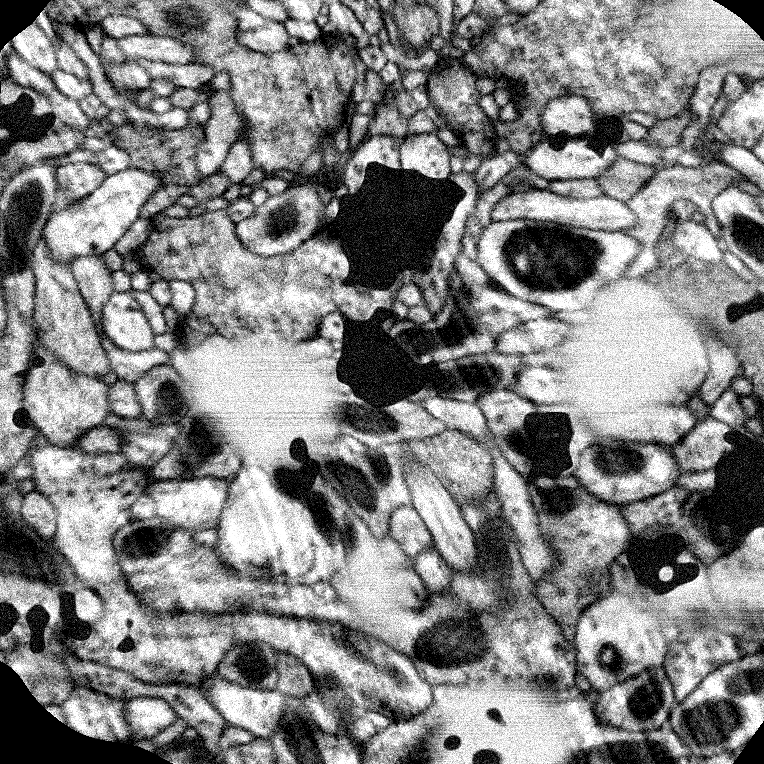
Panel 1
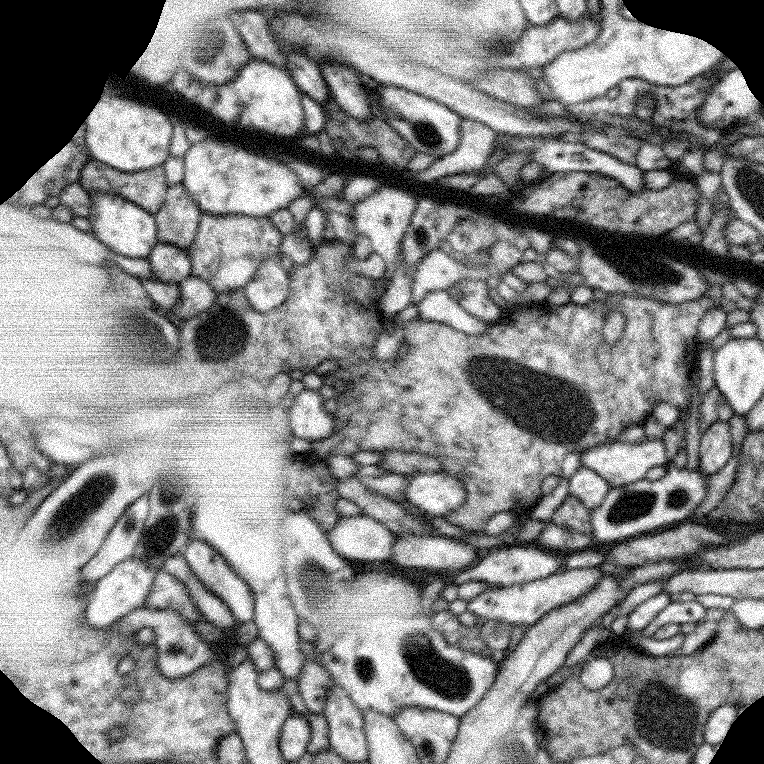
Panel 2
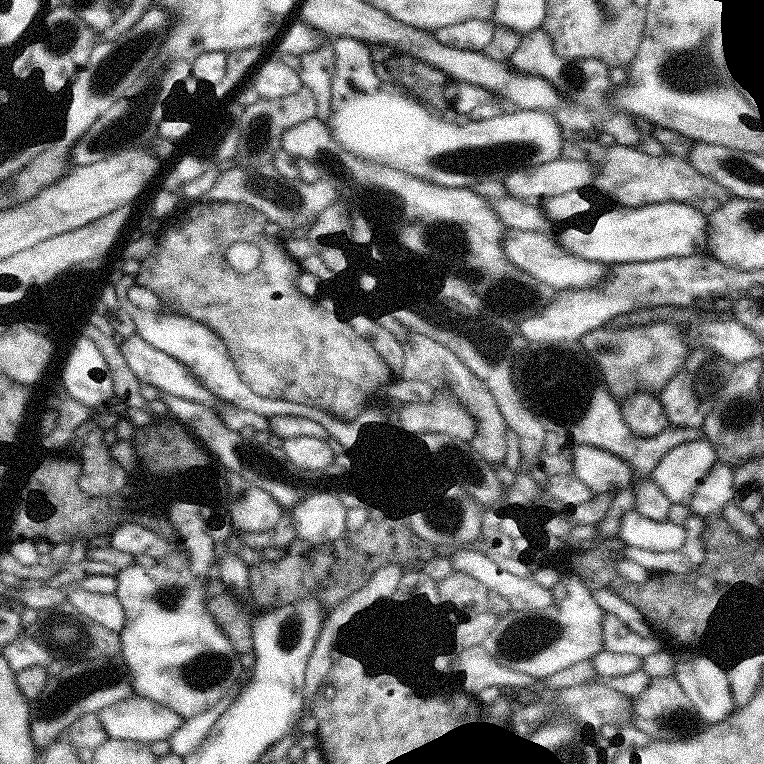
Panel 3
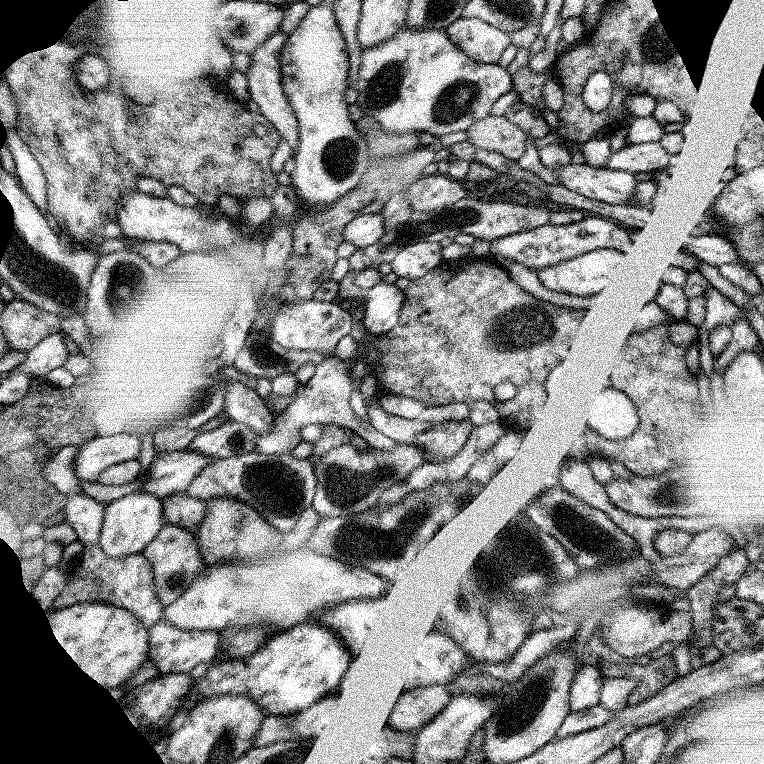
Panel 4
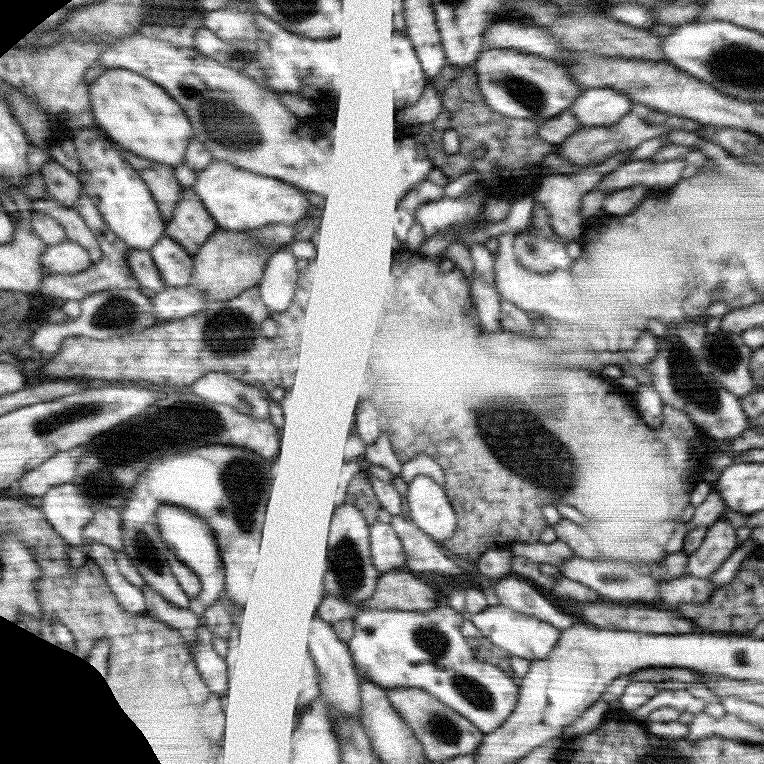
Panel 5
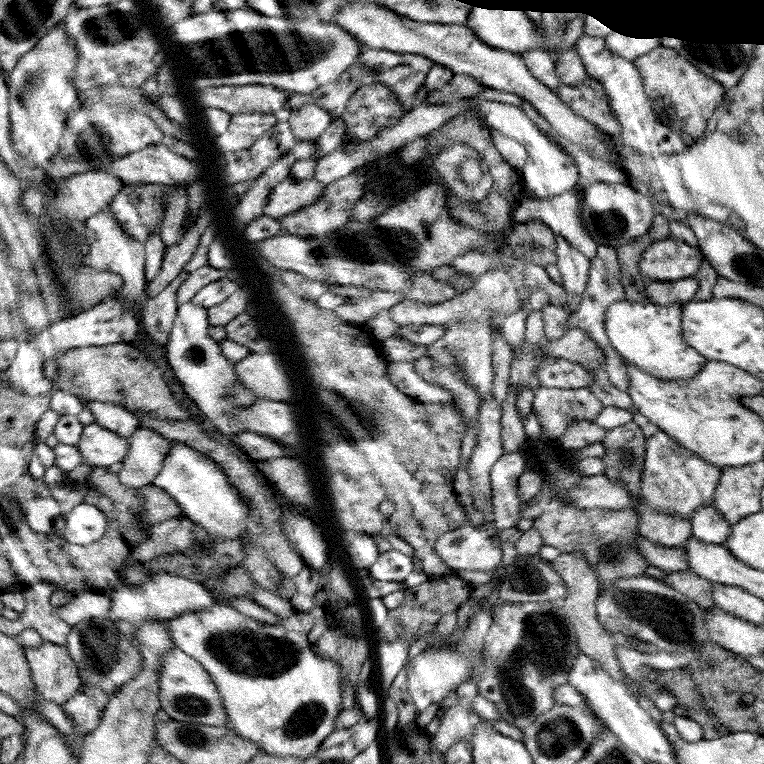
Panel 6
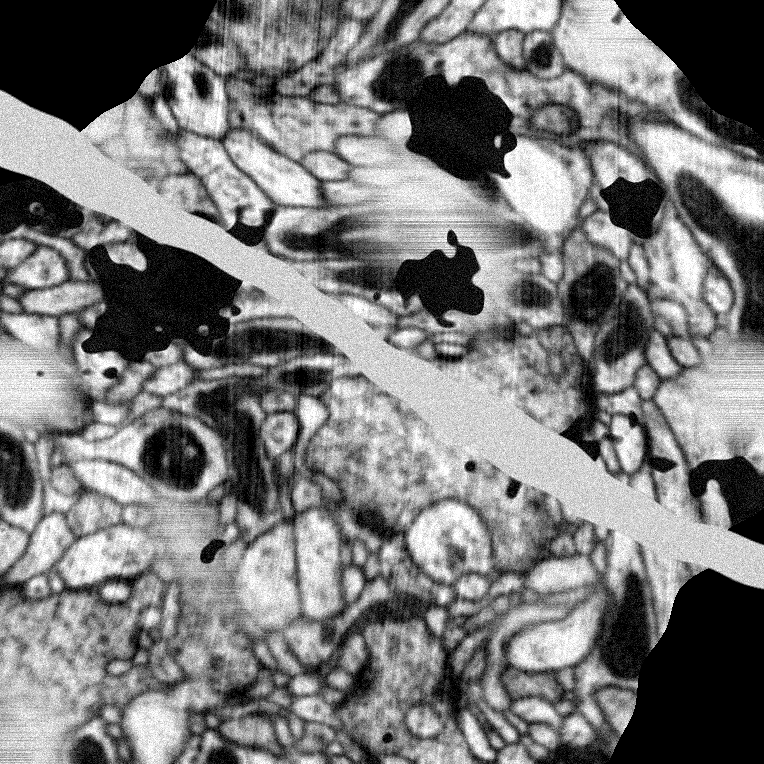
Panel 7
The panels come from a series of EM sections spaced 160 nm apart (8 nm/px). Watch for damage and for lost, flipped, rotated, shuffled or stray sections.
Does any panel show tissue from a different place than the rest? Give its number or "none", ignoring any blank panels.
none

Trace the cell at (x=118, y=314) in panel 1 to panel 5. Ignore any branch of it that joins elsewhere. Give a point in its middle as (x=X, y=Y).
(x=745, y=488)

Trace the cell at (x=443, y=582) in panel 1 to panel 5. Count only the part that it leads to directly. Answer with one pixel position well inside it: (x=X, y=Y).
(x=420, y=20)

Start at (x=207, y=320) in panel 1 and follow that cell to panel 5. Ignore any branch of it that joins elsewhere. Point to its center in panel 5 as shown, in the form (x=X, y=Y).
(x=504, y=440)

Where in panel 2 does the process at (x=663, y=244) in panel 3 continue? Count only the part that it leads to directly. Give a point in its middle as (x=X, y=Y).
(x=259, y=102)

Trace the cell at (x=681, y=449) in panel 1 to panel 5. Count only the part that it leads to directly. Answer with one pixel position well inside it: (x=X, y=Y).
(x=120, y=194)

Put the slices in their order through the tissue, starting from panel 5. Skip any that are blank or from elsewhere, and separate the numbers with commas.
5, 2, 6, 4, 3, 7, 1

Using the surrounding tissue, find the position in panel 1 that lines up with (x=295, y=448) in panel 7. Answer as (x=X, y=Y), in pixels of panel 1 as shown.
(x=411, y=279)

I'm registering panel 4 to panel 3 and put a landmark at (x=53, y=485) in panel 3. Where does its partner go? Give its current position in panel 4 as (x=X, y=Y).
(x=594, y=105)

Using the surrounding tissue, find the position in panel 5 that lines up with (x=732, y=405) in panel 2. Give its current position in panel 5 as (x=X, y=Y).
(x=733, y=518)

